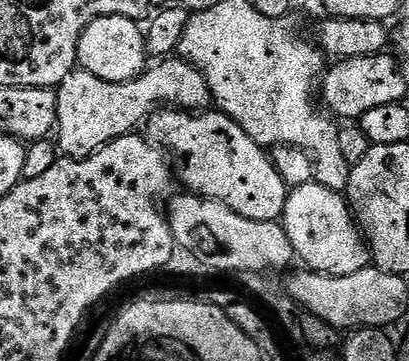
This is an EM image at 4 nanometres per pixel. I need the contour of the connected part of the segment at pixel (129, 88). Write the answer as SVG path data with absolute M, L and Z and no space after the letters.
M168 57L161 60L156 67L147 68L140 77L129 82L104 81L89 71L77 69L57 88L58 97L58 123L56 139L59 150L67 157L73 159L86 159L106 144L120 139L124 135L135 132L159 107L173 107L177 110L186 110L198 113L207 110L213 102L212 92L205 76L193 64L181 57Z

